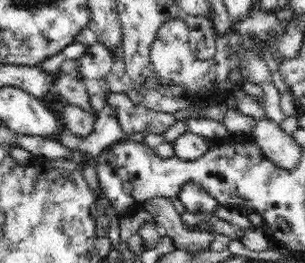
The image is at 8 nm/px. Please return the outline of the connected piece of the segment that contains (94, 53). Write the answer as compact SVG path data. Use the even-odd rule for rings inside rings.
M96 42L86 46L86 55L82 55L78 65L78 75L82 81L86 79L100 79L110 73L114 61L114 54L106 45Z

